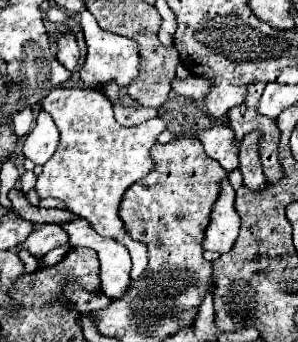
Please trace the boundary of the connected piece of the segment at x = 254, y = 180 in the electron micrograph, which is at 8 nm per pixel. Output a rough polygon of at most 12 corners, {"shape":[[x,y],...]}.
{"shape":[[254,130],[242,138],[240,170],[244,186],[262,188],[258,142],[262,132]]}

